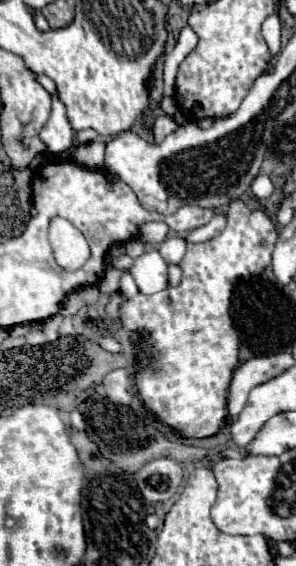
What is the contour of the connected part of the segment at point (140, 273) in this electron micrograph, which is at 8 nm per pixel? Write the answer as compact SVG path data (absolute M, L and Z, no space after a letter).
M148 250L142 256L138 256L134 260L134 266L130 268L130 274L134 276L136 286L142 294L160 292L168 286L166 262L158 250Z

